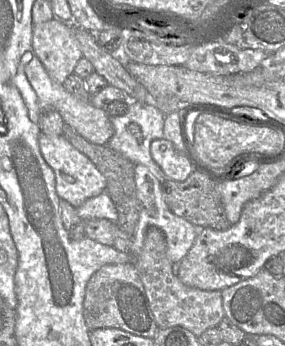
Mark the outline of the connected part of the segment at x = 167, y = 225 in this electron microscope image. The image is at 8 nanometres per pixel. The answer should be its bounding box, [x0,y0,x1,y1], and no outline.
[131,164,203,263]

